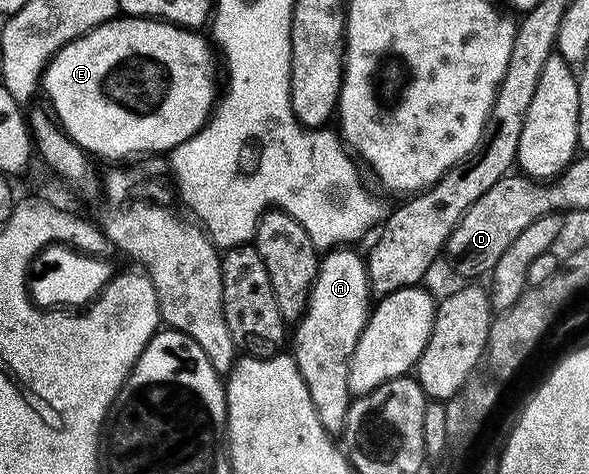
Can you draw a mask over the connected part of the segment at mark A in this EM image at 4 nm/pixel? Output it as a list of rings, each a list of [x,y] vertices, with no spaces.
[[[337,246],[323,253],[316,269],[316,277],[309,290],[308,304],[304,314],[295,325],[296,341],[291,351],[302,378],[306,382],[306,390],[310,390],[310,402],[314,402],[314,410],[318,414],[318,422],[322,422],[329,434],[343,433],[346,426],[348,407],[352,405],[353,395],[348,391],[346,374],[350,370],[350,358],[354,354],[354,346],[358,346],[358,338],[366,326],[370,315],[370,301],[374,293],[368,282],[368,266],[363,255],[356,253],[352,246]]]

